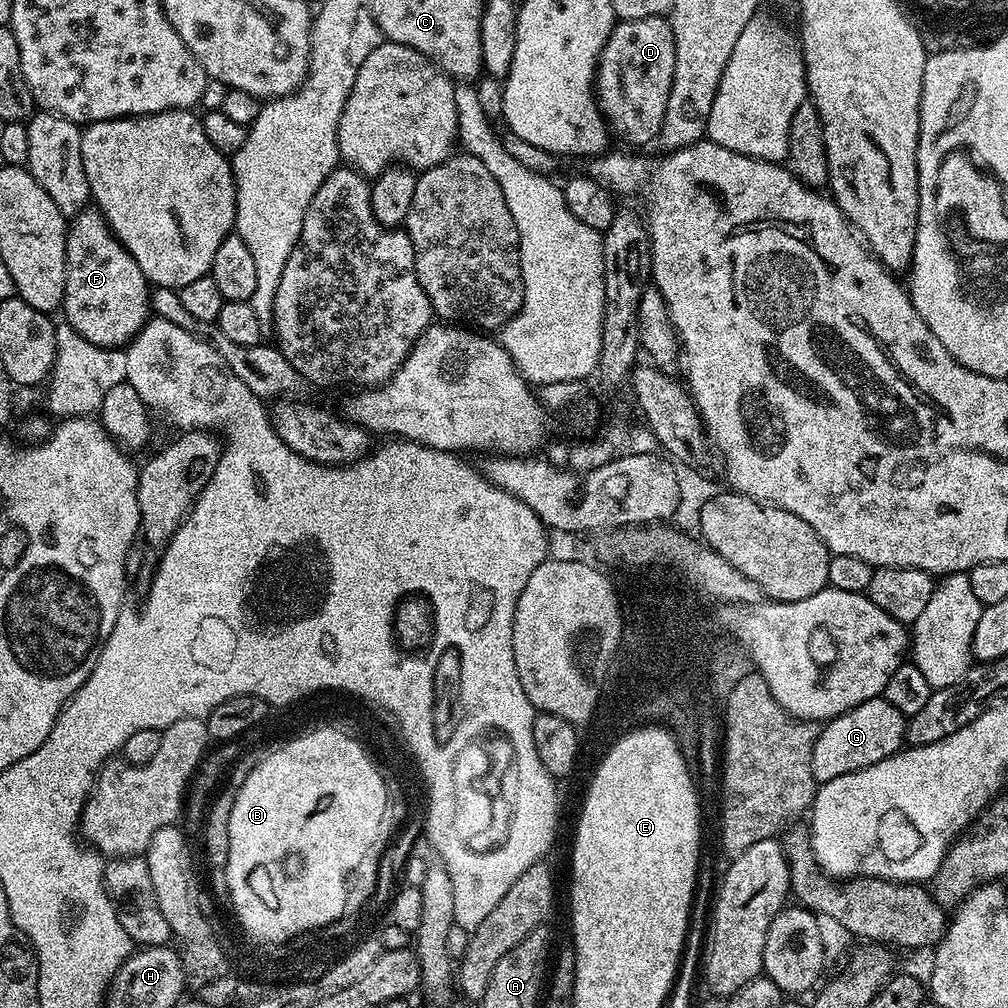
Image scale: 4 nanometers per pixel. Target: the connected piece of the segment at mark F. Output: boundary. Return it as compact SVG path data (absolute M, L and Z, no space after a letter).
M98 210L71 217L66 238L63 319L94 346L123 349L150 319L150 285Z

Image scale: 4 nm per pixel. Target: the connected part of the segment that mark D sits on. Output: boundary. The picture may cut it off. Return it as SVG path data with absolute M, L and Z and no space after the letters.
M663 16L622 20L612 29L610 38L596 64L596 100L608 127L628 144L652 144L660 133L662 118L666 118L666 102L674 82L674 30Z

